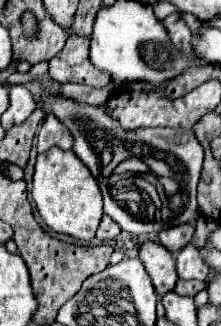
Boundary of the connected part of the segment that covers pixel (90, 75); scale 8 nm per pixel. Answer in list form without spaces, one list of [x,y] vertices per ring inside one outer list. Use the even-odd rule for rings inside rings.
[[[70,34],[66,40],[66,46],[48,62],[50,78],[60,84],[84,82],[94,88],[104,88],[106,84],[110,84],[112,78],[106,72],[92,66],[88,58],[88,48],[90,48],[90,38]]]

